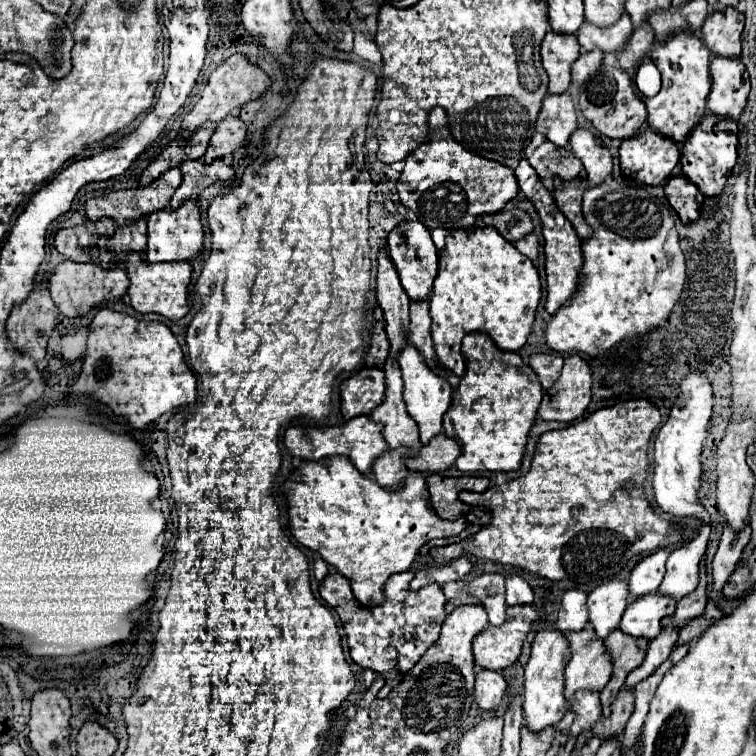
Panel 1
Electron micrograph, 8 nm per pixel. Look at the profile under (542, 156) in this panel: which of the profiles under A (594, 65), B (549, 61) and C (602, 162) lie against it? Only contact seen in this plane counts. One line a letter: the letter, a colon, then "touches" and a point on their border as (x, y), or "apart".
A: apart
B: apart
C: touches (576, 157)

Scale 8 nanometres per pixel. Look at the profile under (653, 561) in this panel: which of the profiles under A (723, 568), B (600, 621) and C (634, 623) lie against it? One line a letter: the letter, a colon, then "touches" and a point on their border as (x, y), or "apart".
A: apart
B: touches (628, 590)
C: touches (643, 595)

